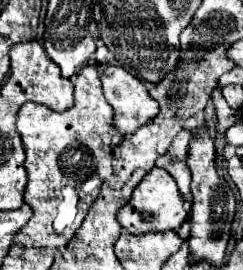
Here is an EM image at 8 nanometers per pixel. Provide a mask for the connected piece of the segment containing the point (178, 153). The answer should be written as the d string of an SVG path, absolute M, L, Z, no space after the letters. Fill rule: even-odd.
M178 133L170 145L170 149L156 159L156 167L168 171L174 179L176 185L180 189L180 195L184 197L186 203L192 203L192 195L190 195L190 171L184 163L184 155L188 151L188 143L190 143L192 133Z

